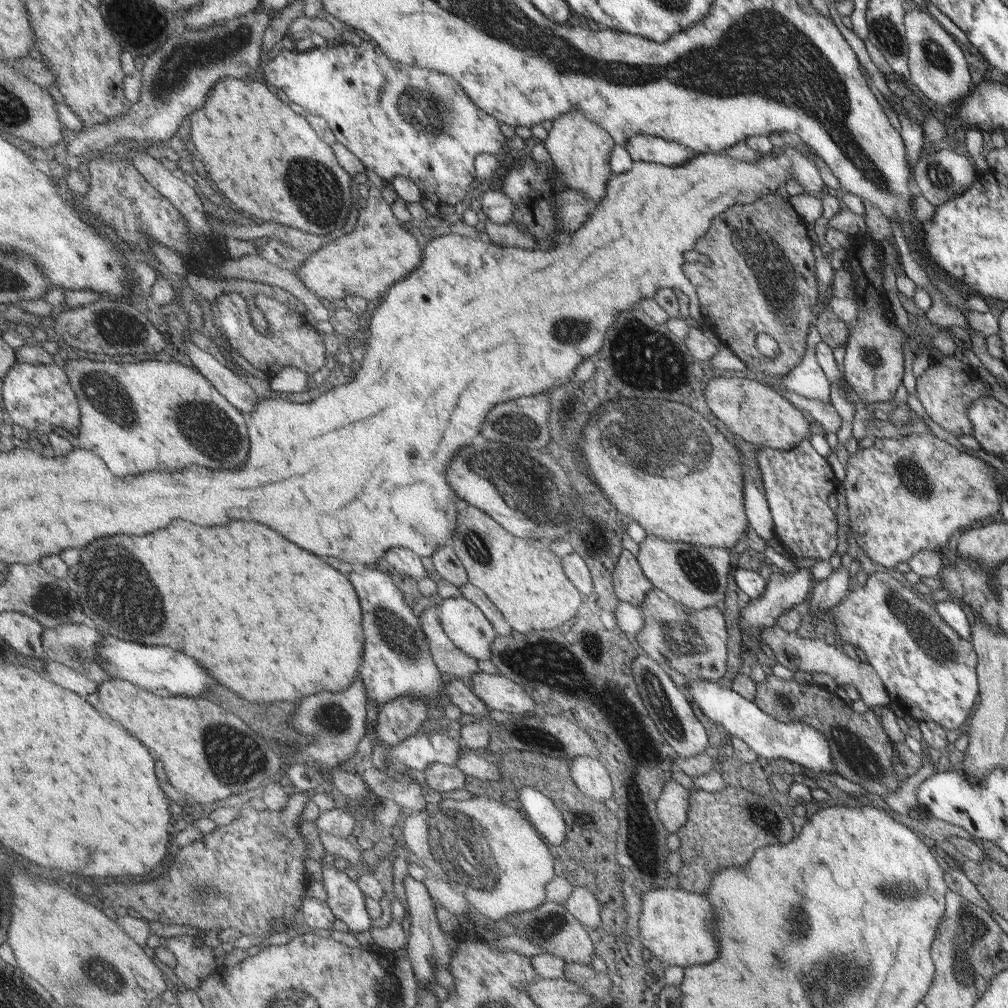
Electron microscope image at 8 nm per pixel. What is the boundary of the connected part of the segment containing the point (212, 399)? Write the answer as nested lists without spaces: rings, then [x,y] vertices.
[[[71,359],[64,362],[63,370],[71,382],[71,388],[75,390],[75,396],[79,400],[81,411],[80,433],[78,435],[71,434],[68,430],[55,429],[54,431],[59,436],[64,436],[69,439],[69,442],[73,444],[75,449],[85,449],[91,452],[95,452],[97,456],[103,456],[103,460],[107,460],[107,466],[115,472],[115,476],[118,477],[131,477],[133,475],[143,475],[145,473],[151,473],[151,470],[163,471],[169,470],[167,474],[171,475],[177,470],[184,470],[197,465],[205,467],[211,470],[235,470],[235,468],[241,468],[245,462],[247,462],[247,456],[249,456],[249,432],[247,432],[247,417],[238,408],[235,408],[234,404],[231,404],[227,397],[219,392],[219,389],[211,384],[211,381],[207,376],[203,375],[203,372],[192,366],[185,366],[179,362],[163,362],[157,360],[145,360],[144,362],[137,363],[121,363],[121,362],[99,362],[90,359]]]

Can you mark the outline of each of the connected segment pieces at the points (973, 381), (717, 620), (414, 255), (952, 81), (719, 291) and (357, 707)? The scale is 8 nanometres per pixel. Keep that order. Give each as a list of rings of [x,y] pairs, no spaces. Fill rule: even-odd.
[[[930,364],[928,368],[923,370],[922,374],[915,378],[915,397],[920,402],[928,416],[937,426],[952,435],[971,435],[971,422],[967,420],[965,412],[967,406],[985,396],[987,390],[981,385],[978,379],[970,373],[956,372],[949,368],[936,364]]]
[[[653,589],[640,605],[644,626],[635,634],[639,648],[665,672],[675,670],[690,680],[719,680],[725,674],[725,622],[719,610],[707,606],[693,611]]]
[[[373,185],[364,192],[367,202],[359,209],[358,222],[352,233],[335,236],[330,244],[307,257],[296,270],[301,283],[319,298],[327,300],[330,306],[350,295],[361,296],[371,305],[373,296],[381,298],[389,284],[401,280],[413,266],[419,265],[417,242],[399,226],[379,192]]]
[[[913,8],[907,11],[903,28],[907,42],[910,80],[921,94],[929,102],[938,105],[954,105],[967,97],[972,89],[972,81],[969,80],[965,58],[955,40],[923,9]]]
[[[783,192],[762,194],[749,206],[738,204],[722,215],[716,215],[707,228],[706,235],[701,236],[694,245],[705,255],[705,264],[687,262],[682,268],[687,280],[694,286],[699,302],[698,312],[704,327],[714,332],[717,330],[717,324],[723,326],[721,332],[729,336],[725,345],[733,356],[746,364],[747,369],[751,368],[751,371],[757,373],[761,371],[769,377],[788,374],[803,360],[807,352],[809,326],[815,318],[815,312],[819,312],[819,276],[815,276],[815,248],[812,248],[811,236],[807,236],[806,224]],[[761,332],[767,332],[776,342],[781,352],[776,359],[765,358],[759,356],[759,352],[755,352],[753,338]]]
[[[357,677],[345,692],[322,692],[304,698],[301,704],[293,706],[295,722],[291,727],[316,739],[316,743],[309,744],[297,752],[303,752],[313,758],[317,764],[327,764],[329,768],[343,766],[353,758],[357,752],[360,740],[365,733],[365,701],[366,692],[362,680]]]

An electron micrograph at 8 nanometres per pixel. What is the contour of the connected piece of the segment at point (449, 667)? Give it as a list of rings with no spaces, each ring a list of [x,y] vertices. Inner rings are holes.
[[[437,606],[423,609],[418,614],[418,621],[429,646],[430,656],[443,678],[460,678],[468,686],[468,680],[475,673],[479,672],[479,669],[477,668],[477,661],[474,658],[467,656],[467,654],[462,653],[461,650],[459,650],[457,646],[451,642],[451,639],[444,633],[438,619]]]

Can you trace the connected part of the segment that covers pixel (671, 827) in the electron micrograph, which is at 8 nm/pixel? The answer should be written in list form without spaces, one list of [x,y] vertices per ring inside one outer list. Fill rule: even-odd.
[[[675,781],[668,783],[657,801],[658,818],[666,832],[680,834],[688,822],[690,810],[689,790]]]

